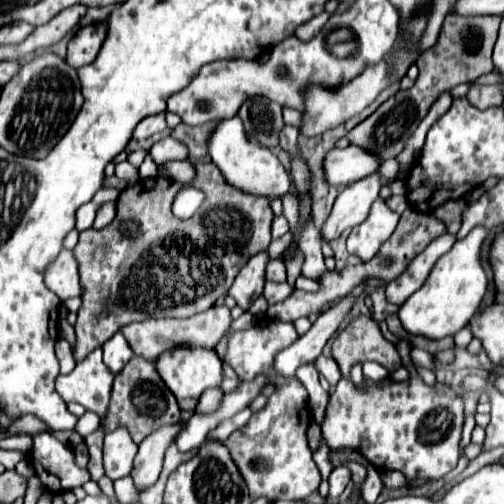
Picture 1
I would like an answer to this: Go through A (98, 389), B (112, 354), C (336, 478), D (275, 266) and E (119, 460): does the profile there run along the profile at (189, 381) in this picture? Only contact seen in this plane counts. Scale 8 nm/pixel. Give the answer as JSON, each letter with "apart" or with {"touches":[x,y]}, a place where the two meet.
{"A":"apart","B":"apart","C":"apart","D":"apart","E":"apart"}

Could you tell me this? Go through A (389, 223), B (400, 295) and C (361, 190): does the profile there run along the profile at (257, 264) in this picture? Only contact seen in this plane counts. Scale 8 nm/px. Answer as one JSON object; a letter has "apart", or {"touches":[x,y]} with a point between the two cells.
{"A":"apart","B":"apart","C":"apart"}

